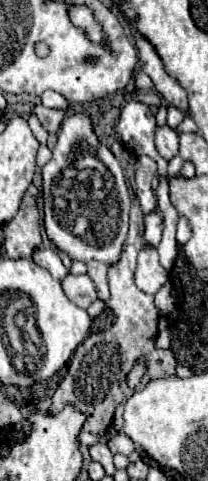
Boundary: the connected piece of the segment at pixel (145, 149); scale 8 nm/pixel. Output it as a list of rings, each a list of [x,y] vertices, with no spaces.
[[[129,100],[125,108],[121,110],[121,118],[117,124],[117,134],[121,142],[135,154],[135,156],[151,156],[157,166],[161,176],[167,176],[167,162],[159,156],[153,144],[153,134],[155,134],[155,116],[151,114],[147,104],[141,104],[139,100]]]

